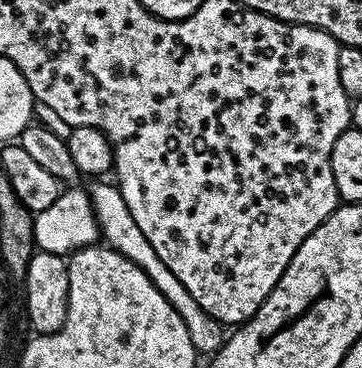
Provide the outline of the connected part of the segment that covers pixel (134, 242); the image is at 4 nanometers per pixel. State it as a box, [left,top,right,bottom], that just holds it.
[88,179,218,350]

